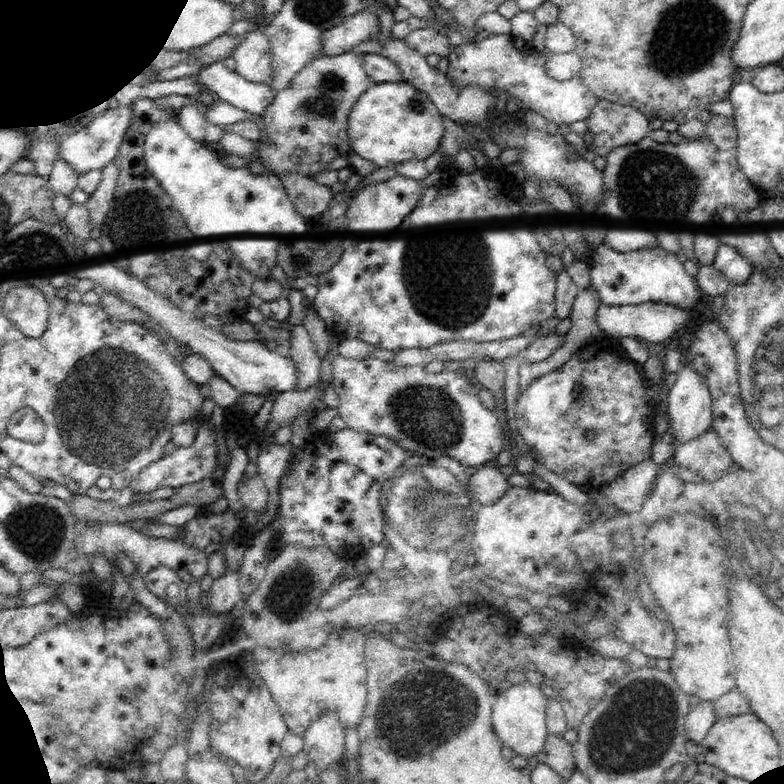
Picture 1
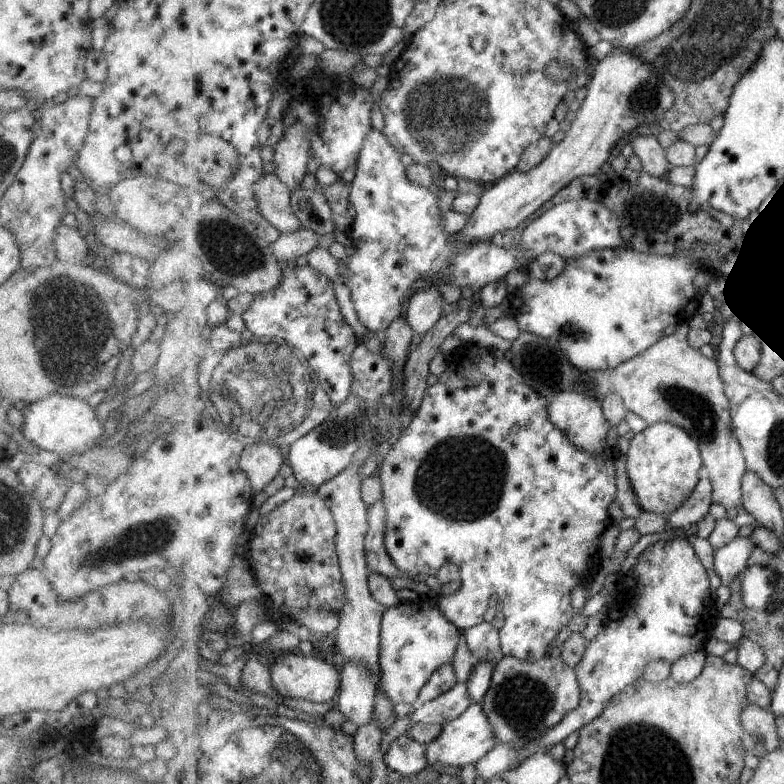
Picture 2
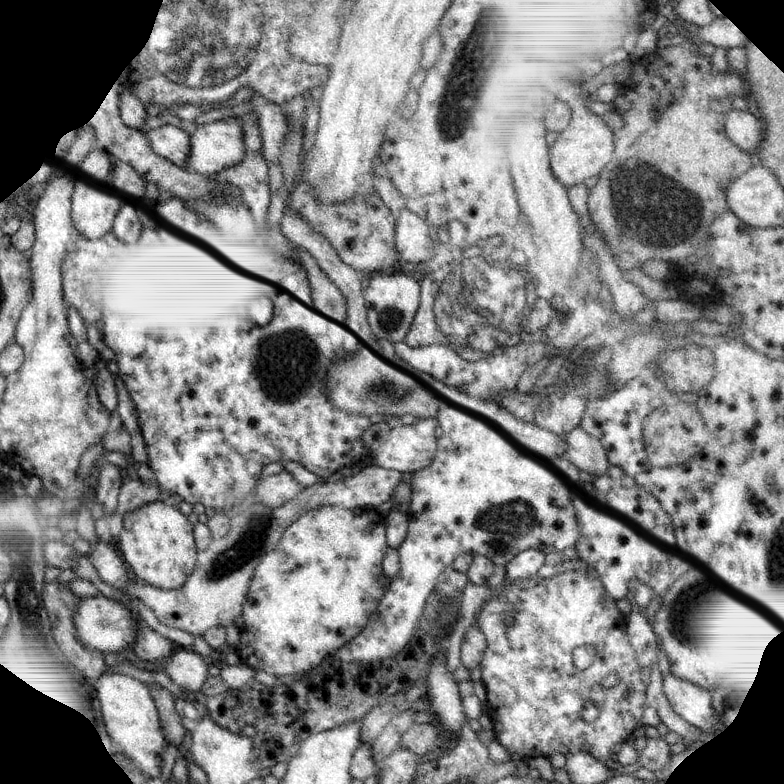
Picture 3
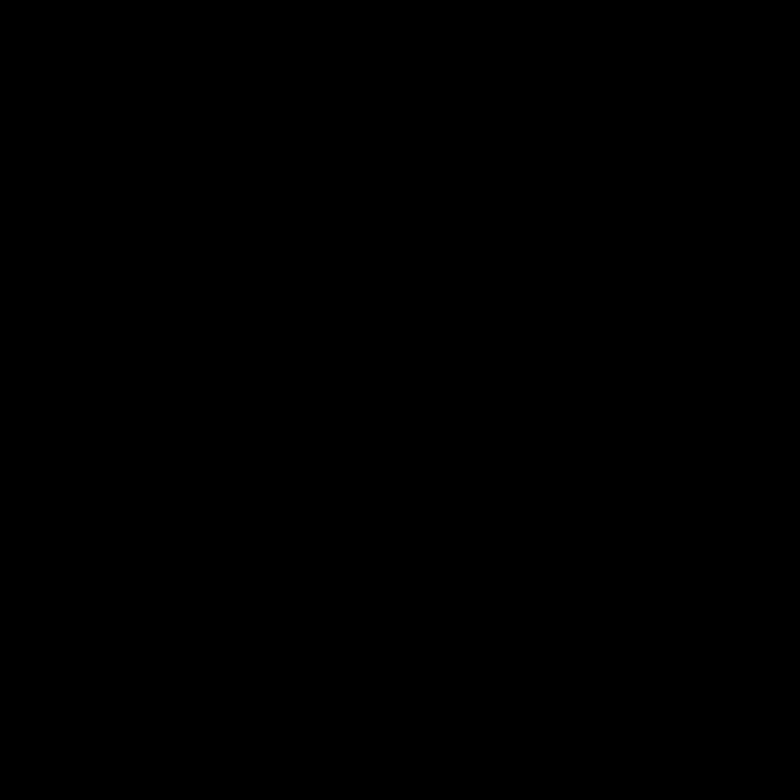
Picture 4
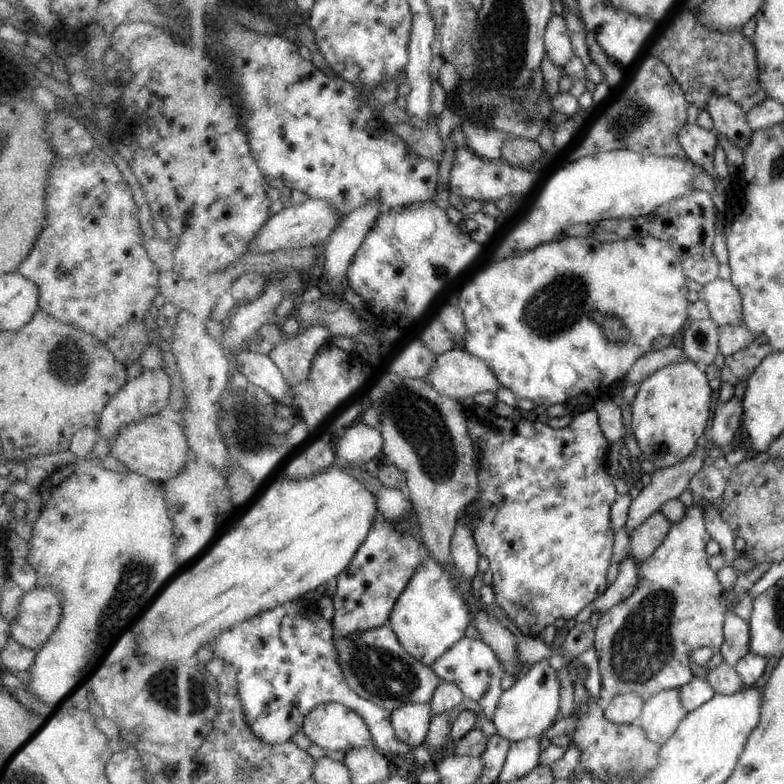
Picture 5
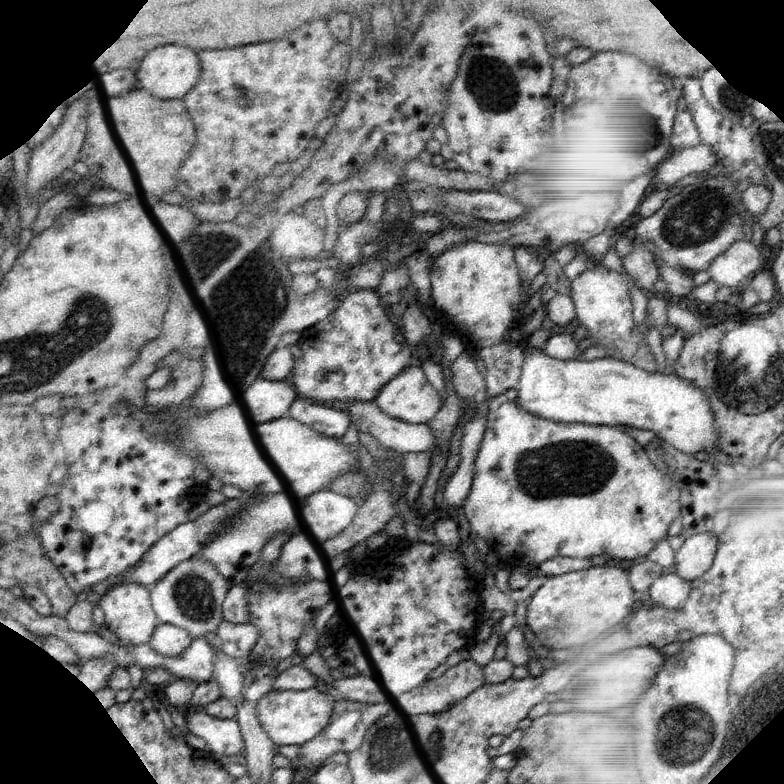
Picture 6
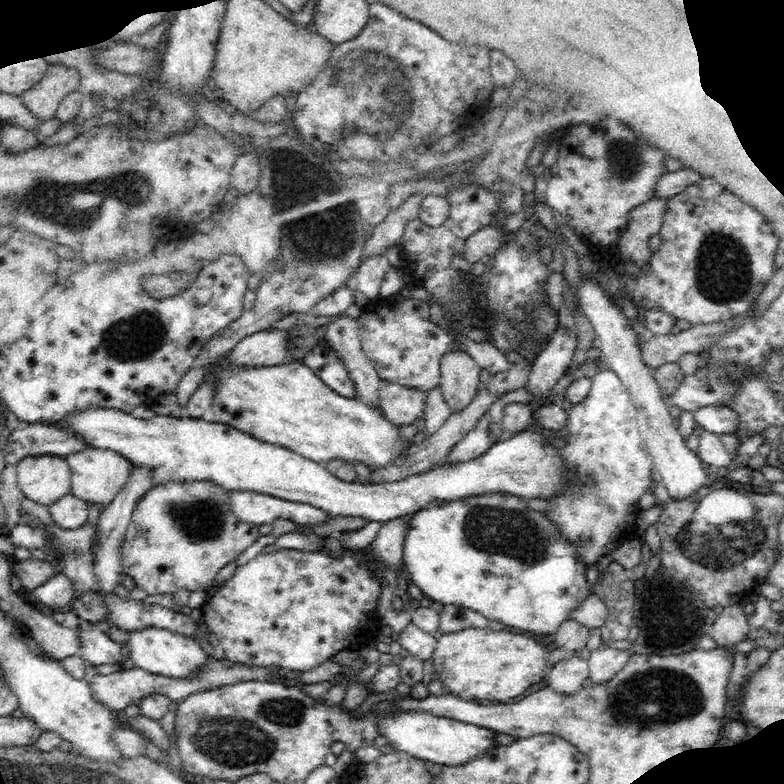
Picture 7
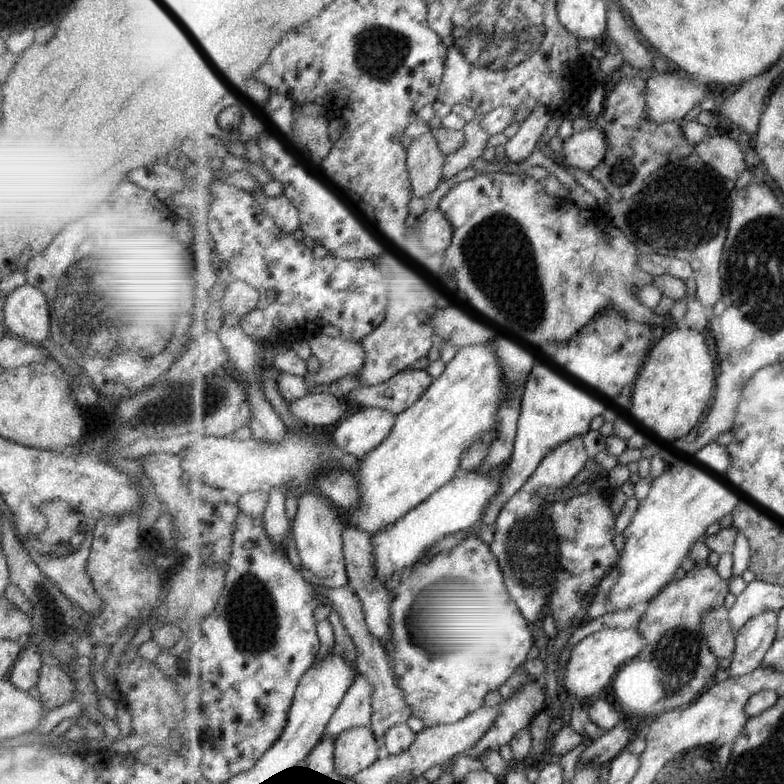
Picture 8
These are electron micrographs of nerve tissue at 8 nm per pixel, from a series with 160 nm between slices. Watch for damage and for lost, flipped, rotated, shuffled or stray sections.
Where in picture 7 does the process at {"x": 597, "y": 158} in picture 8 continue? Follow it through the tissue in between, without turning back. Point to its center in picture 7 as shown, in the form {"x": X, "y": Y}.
{"x": 682, "y": 472}

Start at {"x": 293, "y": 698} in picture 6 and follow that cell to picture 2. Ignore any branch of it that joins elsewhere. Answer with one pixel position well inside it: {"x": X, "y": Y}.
{"x": 465, "y": 741}

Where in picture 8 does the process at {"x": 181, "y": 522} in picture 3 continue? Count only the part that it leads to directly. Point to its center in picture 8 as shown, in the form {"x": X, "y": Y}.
{"x": 674, "y": 387}

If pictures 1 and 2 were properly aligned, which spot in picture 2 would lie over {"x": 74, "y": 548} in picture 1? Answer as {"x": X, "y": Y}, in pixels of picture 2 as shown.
{"x": 332, "y": 39}

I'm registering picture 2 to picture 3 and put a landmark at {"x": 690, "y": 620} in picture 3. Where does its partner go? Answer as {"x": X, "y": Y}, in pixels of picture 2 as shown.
{"x": 362, "y": 16}

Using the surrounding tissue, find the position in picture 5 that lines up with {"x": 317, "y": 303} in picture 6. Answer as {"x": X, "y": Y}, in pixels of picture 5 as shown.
{"x": 294, "y": 378}

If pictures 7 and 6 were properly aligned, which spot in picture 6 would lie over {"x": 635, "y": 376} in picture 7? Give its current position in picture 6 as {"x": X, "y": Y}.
{"x": 599, "y": 272}

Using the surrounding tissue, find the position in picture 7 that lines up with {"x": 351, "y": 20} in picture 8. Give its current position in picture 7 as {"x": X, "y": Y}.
{"x": 740, "y": 233}

